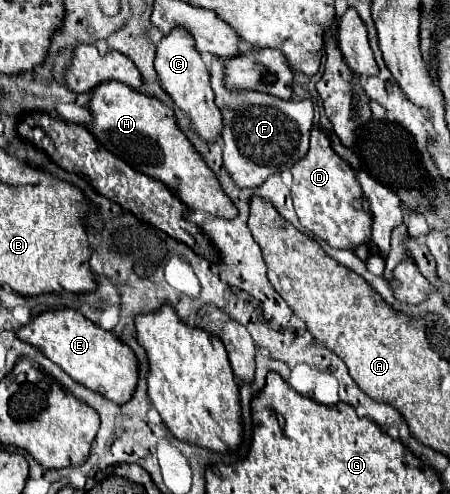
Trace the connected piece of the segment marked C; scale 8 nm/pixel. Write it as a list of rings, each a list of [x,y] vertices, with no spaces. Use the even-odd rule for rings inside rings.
[[[184,28],[172,30],[166,38],[162,38],[156,46],[154,60],[162,90],[174,100],[174,104],[190,118],[190,126],[200,140],[206,144],[214,144],[222,134],[222,114],[214,104],[214,92],[210,88],[210,72],[200,54],[194,48],[194,40]]]

